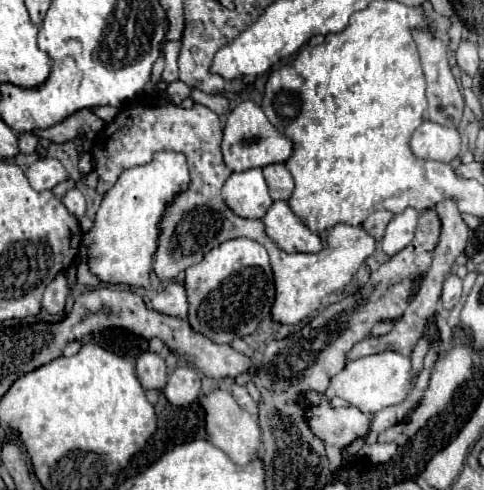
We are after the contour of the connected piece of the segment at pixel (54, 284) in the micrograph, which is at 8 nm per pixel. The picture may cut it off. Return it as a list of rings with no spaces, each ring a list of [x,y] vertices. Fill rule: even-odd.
[[[57,273],[57,277],[47,285],[43,295],[43,309],[49,313],[61,313],[65,309],[65,299],[69,295],[69,285],[63,273]]]

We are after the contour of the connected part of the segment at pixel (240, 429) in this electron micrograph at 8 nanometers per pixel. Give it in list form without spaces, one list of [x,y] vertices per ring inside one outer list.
[[[215,389],[207,395],[199,397],[199,403],[205,411],[205,429],[207,429],[207,437],[209,441],[223,449],[231,461],[235,461],[237,465],[247,465],[247,461],[251,461],[251,457],[259,457],[261,455],[261,433],[259,433],[259,423],[255,421],[253,415],[249,415],[245,409],[241,409],[237,405],[237,401],[231,397],[229,391],[223,389]]]

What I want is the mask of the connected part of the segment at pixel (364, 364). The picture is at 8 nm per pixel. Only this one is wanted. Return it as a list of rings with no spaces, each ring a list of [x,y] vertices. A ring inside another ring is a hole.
[[[387,349],[383,353],[375,353],[359,361],[347,363],[345,369],[331,379],[331,391],[345,401],[353,401],[353,405],[363,409],[365,413],[377,413],[389,405],[405,401],[409,391],[413,389],[413,383],[415,377],[411,369],[411,355],[401,355]]]

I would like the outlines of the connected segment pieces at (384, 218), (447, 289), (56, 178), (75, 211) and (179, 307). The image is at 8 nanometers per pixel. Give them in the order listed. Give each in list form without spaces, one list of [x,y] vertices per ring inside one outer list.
[[[375,211],[371,213],[365,221],[363,221],[363,229],[373,237],[373,239],[381,239],[383,233],[385,233],[385,227],[387,227],[387,221],[391,221],[393,213],[391,211]]]
[[[453,273],[445,279],[443,291],[441,291],[441,303],[445,309],[453,309],[461,297],[461,279]]]
[[[41,157],[37,159],[29,169],[27,169],[27,179],[31,183],[33,189],[43,191],[43,189],[53,189],[57,183],[67,181],[69,173],[65,171],[65,167],[51,157]]]
[[[76,188],[72,189],[72,194],[68,194],[68,198],[64,198],[65,207],[69,209],[71,215],[75,215],[77,219],[81,219],[85,215],[85,198],[83,194]]]
[[[169,283],[161,293],[157,293],[151,301],[149,307],[157,313],[171,315],[185,319],[187,317],[187,293],[185,287],[179,283]]]

